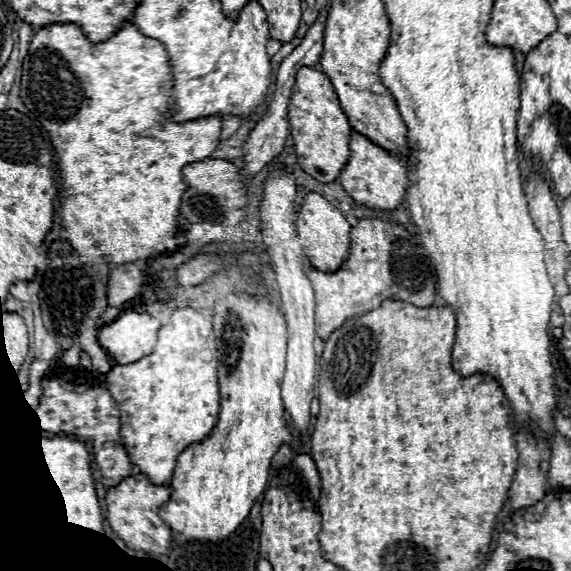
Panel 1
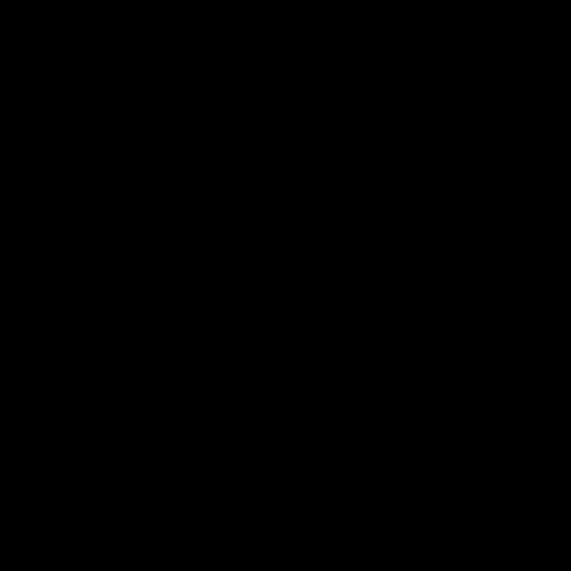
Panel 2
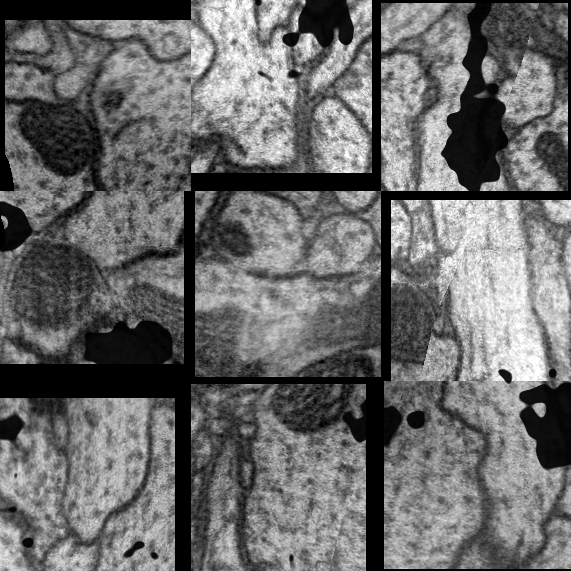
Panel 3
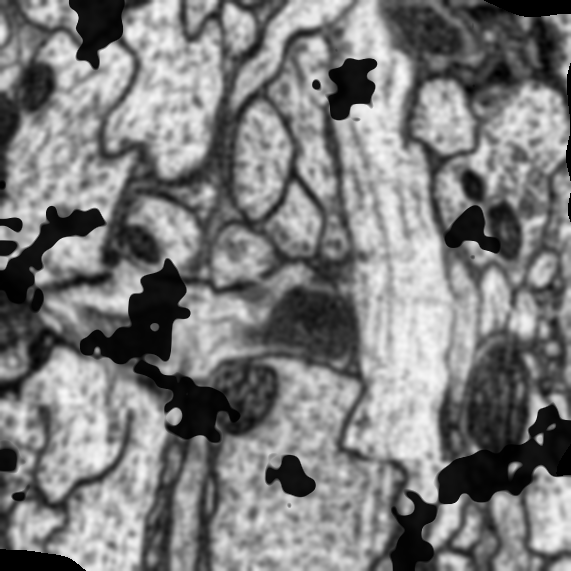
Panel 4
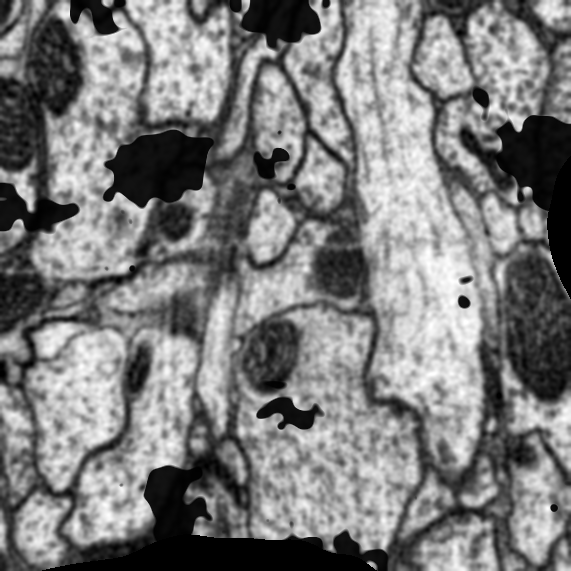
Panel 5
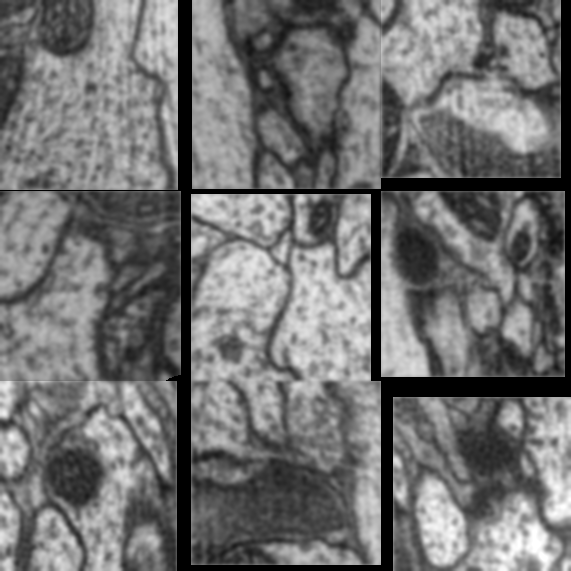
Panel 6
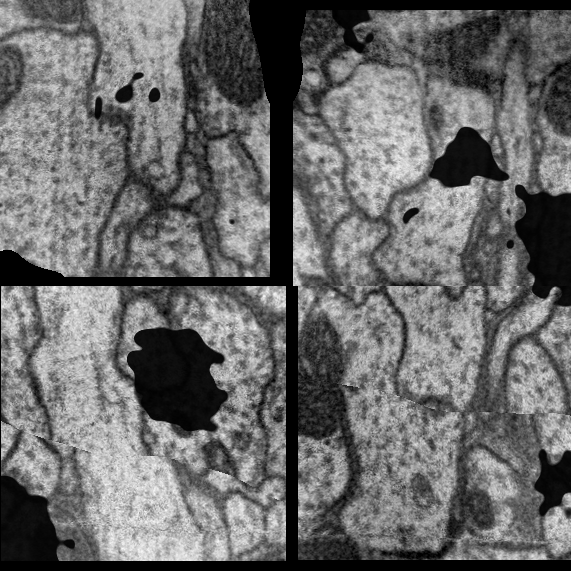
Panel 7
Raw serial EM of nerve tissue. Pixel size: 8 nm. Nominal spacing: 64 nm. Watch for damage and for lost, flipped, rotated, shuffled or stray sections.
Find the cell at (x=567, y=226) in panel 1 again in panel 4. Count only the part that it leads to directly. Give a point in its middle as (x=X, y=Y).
(x=496, y=299)

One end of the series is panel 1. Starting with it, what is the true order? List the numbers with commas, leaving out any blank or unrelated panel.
1, 5, 7, 4, 3, 6

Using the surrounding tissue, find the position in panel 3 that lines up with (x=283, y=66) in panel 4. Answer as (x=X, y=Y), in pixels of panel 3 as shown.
(x=351, y=65)

